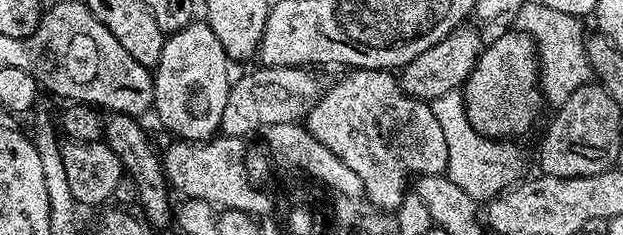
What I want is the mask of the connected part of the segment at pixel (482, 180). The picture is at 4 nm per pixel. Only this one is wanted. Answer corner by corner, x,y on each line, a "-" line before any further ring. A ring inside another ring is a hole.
460,91
448,92
435,98
431,102
431,107
443,130
443,138
447,138
447,162
449,163
447,175
451,182
455,182
455,186
465,190
476,202
488,202
518,179
521,152
513,145
516,143
482,136
480,132
474,130
465,116
465,106

